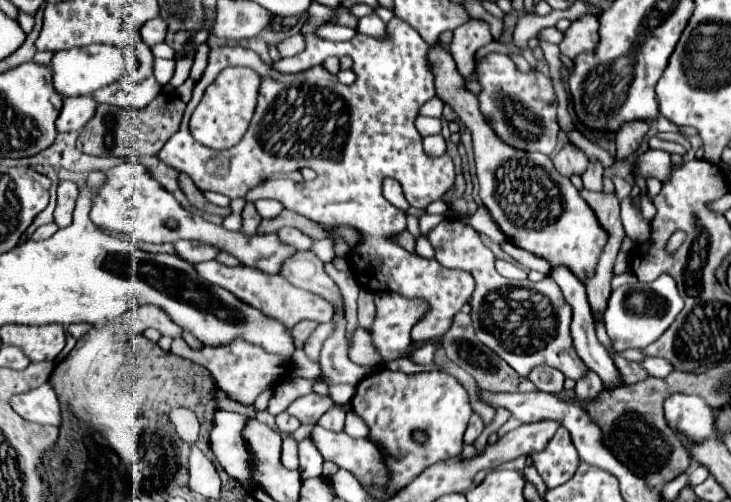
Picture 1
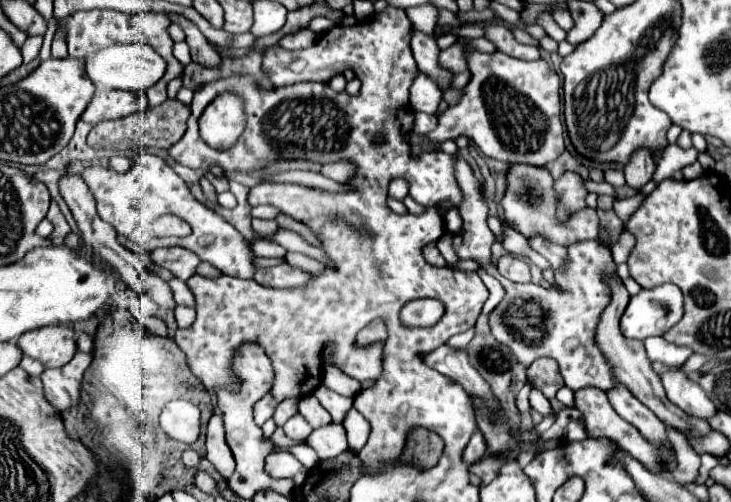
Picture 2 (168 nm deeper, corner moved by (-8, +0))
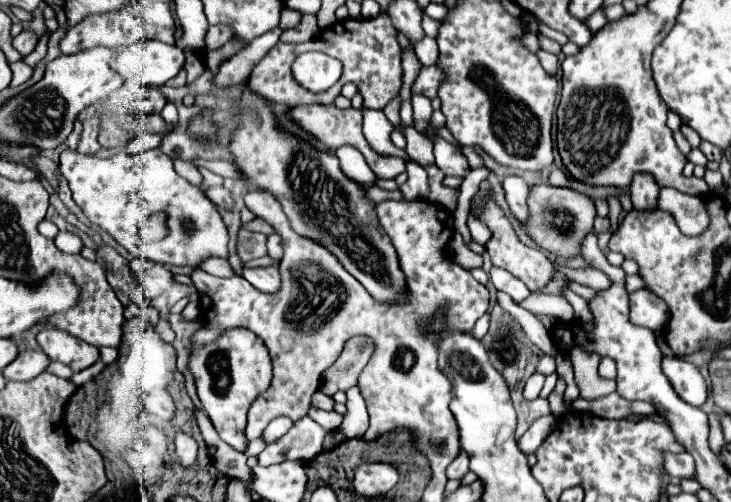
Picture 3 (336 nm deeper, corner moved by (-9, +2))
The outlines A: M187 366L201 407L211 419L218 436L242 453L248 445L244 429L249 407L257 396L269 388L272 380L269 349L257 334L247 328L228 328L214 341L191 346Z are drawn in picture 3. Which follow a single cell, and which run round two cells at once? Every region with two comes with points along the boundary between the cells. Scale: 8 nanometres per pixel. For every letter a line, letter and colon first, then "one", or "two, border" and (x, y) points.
A: one

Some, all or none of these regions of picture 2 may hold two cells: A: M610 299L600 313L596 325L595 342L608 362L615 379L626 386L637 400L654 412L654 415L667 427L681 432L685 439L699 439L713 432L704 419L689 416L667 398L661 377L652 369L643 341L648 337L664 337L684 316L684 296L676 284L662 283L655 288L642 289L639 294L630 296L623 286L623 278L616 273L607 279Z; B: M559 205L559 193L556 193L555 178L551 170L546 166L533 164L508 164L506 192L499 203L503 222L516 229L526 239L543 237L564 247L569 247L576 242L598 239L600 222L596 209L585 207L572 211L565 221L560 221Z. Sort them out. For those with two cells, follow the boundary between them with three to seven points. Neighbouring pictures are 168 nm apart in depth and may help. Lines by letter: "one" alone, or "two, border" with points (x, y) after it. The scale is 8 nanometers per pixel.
A: two, border (631, 296), (621, 313), (619, 329), (626, 337), (642, 341)
B: one

